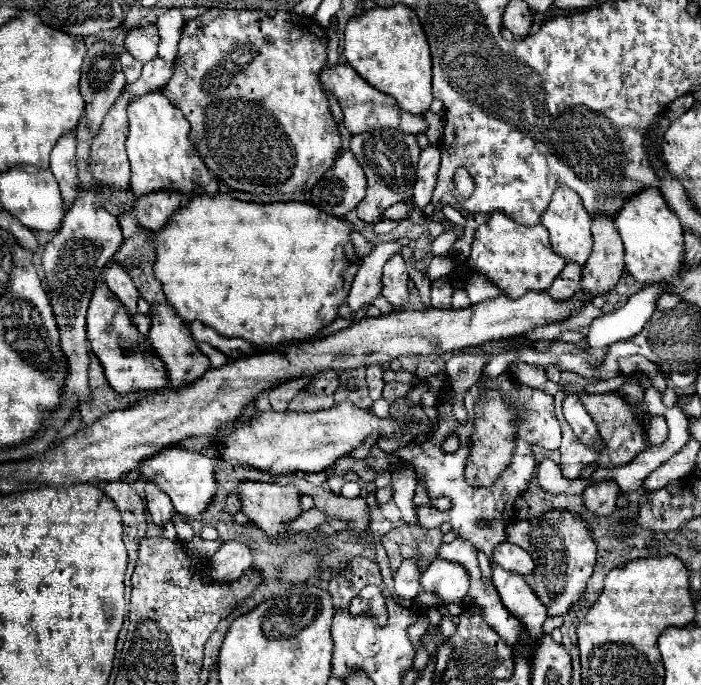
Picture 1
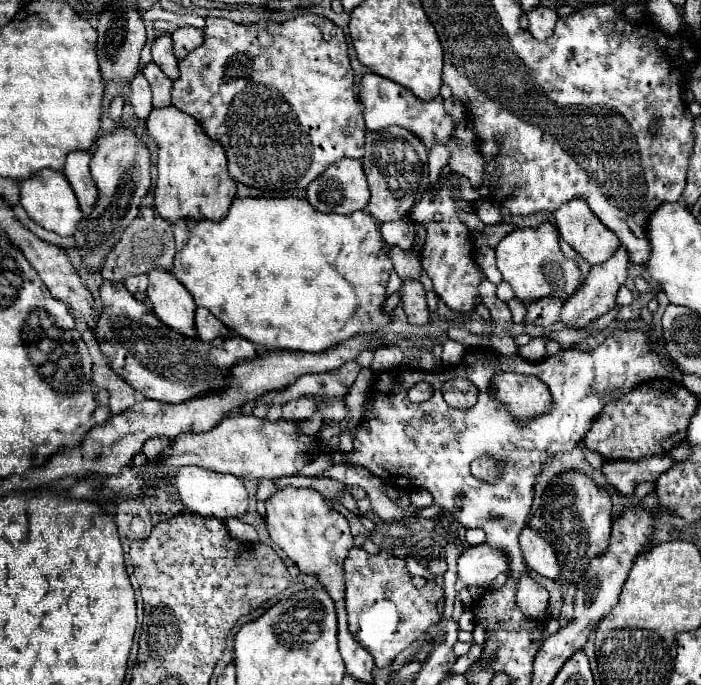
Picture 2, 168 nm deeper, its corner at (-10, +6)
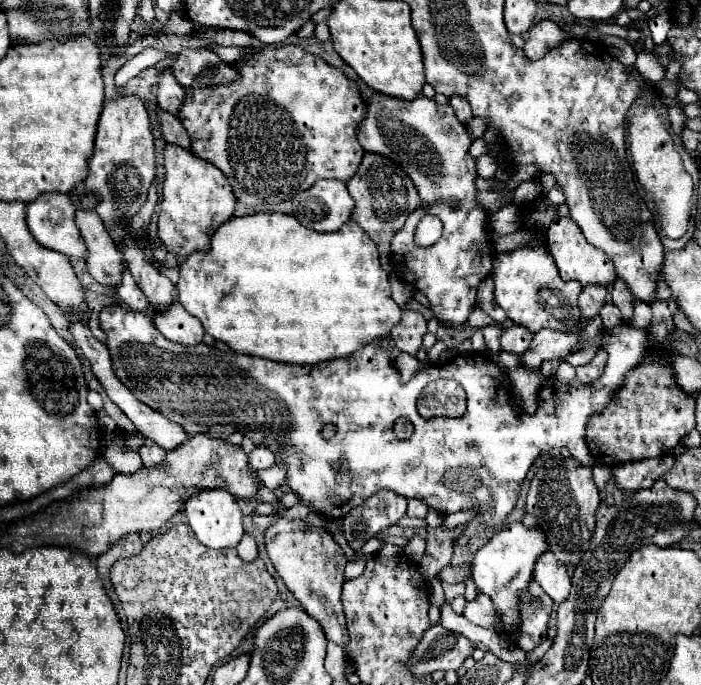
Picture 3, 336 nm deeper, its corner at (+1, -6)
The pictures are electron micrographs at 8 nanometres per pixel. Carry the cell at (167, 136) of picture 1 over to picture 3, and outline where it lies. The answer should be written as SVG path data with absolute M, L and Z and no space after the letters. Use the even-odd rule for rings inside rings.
M165 144L163 168L163 200L157 222L159 240L177 256L189 256L195 250L207 250L211 234L235 212L235 196L227 178L213 164L177 144Z

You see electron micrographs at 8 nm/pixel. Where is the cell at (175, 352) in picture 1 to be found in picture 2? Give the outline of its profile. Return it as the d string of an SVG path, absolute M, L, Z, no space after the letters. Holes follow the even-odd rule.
M152 268L148 272L150 286L148 286L148 298L154 306L154 314L168 324L172 330L196 336L194 330L194 310L196 304L190 296L190 292L184 290L184 284L172 276L172 272L164 272L164 268Z

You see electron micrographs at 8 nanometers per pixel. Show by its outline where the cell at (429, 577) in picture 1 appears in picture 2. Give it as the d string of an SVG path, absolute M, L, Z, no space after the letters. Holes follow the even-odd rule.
M490 544L472 546L458 558L458 576L466 586L488 586L498 574L510 572L510 558Z

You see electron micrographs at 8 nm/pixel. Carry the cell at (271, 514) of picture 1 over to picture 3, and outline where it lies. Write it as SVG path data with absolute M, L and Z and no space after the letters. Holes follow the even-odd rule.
M275 514L275 520L265 530L265 548L277 574L283 578L291 594L303 604L305 612L321 624L329 642L345 650L349 644L349 636L341 608L341 586L345 582L343 572L347 556L343 554L343 548L335 542L333 534L313 532L313 528L309 528L303 518L289 520Z

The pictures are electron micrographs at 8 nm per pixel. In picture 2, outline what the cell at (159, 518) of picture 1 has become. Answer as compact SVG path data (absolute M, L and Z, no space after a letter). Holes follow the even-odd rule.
M152 438L152 440L148 440L148 442L144 444L142 454L146 454L148 460L156 460L156 456L160 456L160 452L162 452L168 444L170 444L170 440L164 442L162 438Z

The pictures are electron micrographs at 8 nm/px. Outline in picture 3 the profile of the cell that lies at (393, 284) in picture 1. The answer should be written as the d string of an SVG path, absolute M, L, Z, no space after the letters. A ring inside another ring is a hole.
M407 310L407 312L403 312L401 322L393 328L391 338L401 352L415 356L417 350L421 348L421 338L425 332L427 332L425 318L415 310Z

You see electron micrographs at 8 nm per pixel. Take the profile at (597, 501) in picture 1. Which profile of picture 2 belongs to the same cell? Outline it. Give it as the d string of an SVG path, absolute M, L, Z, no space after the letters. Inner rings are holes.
M670 454L646 456L640 460L608 460L602 466L606 480L624 496L632 496L640 482L658 480L660 474L670 470L676 460Z

